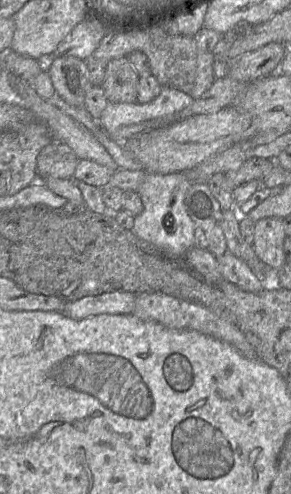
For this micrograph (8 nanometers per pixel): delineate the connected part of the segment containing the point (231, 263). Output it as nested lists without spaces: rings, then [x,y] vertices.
[[[229,251],[216,258],[225,280],[248,292],[258,292],[265,288],[264,281],[252,272],[246,262]]]

